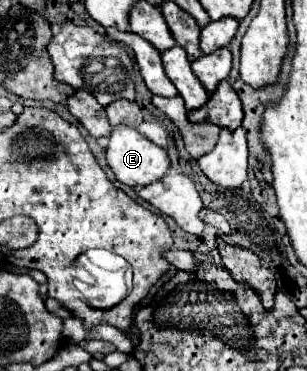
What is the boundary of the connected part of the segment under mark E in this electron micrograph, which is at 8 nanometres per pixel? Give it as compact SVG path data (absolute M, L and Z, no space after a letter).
M121 124L121 126L115 126L109 136L107 164L119 182L135 188L135 186L147 186L151 182L159 180L169 168L169 156L167 156L165 148L153 144L151 140L141 136L137 130Z

